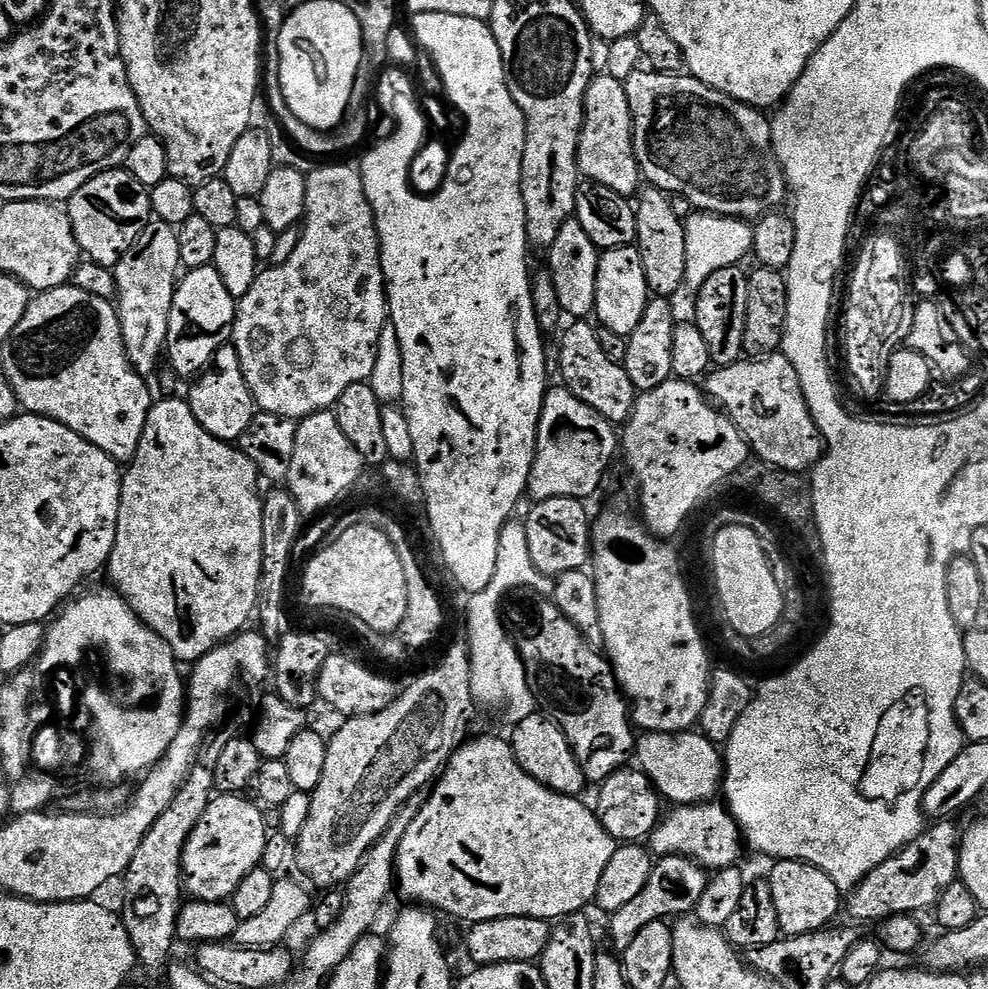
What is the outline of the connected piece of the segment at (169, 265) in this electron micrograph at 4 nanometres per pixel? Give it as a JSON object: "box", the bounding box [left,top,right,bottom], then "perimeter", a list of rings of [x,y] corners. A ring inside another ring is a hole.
{"box":[114,218,181,377],"perimeter":[[[153,218],[142,229],[132,249],[120,259],[114,269],[124,349],[133,370],[139,376],[151,377],[156,363],[165,355],[170,306],[176,293],[181,268],[176,228]]]}

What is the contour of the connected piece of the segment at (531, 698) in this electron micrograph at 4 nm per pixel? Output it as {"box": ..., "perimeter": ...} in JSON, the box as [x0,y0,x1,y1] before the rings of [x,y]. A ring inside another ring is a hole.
{"box":[468,520,553,721],"perimeter":[[[518,520],[508,521],[499,534],[497,563],[494,578],[486,590],[471,593],[468,600],[468,657],[470,658],[470,690],[472,699],[484,708],[505,708],[509,721],[537,715],[537,693],[528,675],[528,665],[520,655],[520,649],[509,629],[505,617],[500,616],[500,599],[515,588],[529,588],[537,597],[548,598],[553,595],[553,577],[538,570],[530,557],[528,536],[525,523]]]}

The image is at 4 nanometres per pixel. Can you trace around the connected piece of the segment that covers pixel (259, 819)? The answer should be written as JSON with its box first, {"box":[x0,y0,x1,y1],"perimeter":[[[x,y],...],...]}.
{"box":[183,794,270,902],"perimeter":[[[240,794],[217,795],[211,801],[205,813],[185,843],[183,856],[183,891],[193,900],[206,902],[228,902],[238,890],[242,878],[250,870],[261,867],[264,847],[270,835],[270,828],[264,825],[264,816]]]}

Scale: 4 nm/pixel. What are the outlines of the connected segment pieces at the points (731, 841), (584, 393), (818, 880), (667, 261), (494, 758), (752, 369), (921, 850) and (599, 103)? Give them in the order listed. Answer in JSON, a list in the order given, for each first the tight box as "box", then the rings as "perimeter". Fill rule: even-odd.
[{"box":[650,802,742,870],"perimeter":[[[701,802],[698,804],[685,804],[673,807],[672,813],[665,815],[657,824],[656,829],[650,837],[650,848],[657,857],[661,856],[685,856],[691,860],[696,860],[709,870],[719,870],[722,868],[734,868],[741,863],[740,844],[742,848],[742,833],[731,811],[723,803]]]},{"box":[560,322,637,426],"perimeter":[[[572,322],[568,329],[563,329],[564,337],[560,340],[560,376],[563,387],[568,388],[590,410],[609,420],[614,426],[627,424],[632,416],[632,407],[636,405],[637,393],[632,387],[623,364],[615,364],[606,358],[598,334],[588,322]]]},{"box":[766,860,842,936],"perimeter":[[[778,860],[771,866],[772,873],[767,873],[766,879],[774,894],[774,910],[778,910],[778,922],[784,936],[823,932],[835,921],[832,919],[842,912],[840,888],[813,864],[801,860]]]},{"box":[635,186,685,298],"perimeter":[[[648,186],[639,193],[638,203],[635,205],[636,238],[642,254],[642,266],[646,270],[649,293],[656,298],[672,298],[679,288],[685,287],[685,221],[676,213],[676,208],[671,202],[673,203],[659,188]]]},{"box":[394,736,618,925],"perimeter":[[[480,736],[477,740],[461,743],[456,751],[444,765],[435,781],[436,789],[428,796],[428,801],[413,815],[408,824],[406,834],[402,838],[399,850],[396,852],[396,878],[394,881],[398,892],[416,906],[427,906],[437,913],[445,912],[456,920],[468,920],[469,925],[498,918],[510,918],[511,916],[525,916],[526,918],[538,918],[549,922],[559,921],[565,916],[570,916],[584,910],[587,904],[591,905],[596,899],[598,882],[602,878],[602,870],[614,858],[618,841],[614,839],[602,826],[602,822],[596,817],[595,811],[583,804],[583,799],[575,796],[563,796],[554,790],[547,788],[542,782],[538,782],[524,767],[517,762],[516,755],[512,752],[512,745],[507,739],[499,740],[496,736]]]},{"box":[706,354,824,473],"perimeter":[[[783,354],[741,358],[706,376],[709,397],[731,418],[761,461],[787,472],[807,473],[824,455],[824,437],[810,414],[798,370]]]},{"box":[846,818,962,922],"perimeter":[[[944,818],[933,826],[925,827],[919,838],[868,872],[867,878],[849,893],[846,912],[856,920],[877,922],[891,916],[919,913],[918,910],[935,909],[940,896],[960,874],[960,841],[962,828]]]},{"box":[576,75,642,197],"perimeter":[[[597,75],[584,96],[584,122],[580,131],[576,163],[591,183],[607,186],[616,194],[635,197],[642,184],[640,164],[633,150],[632,115],[623,81],[616,76]]]}]

